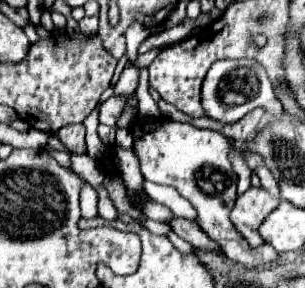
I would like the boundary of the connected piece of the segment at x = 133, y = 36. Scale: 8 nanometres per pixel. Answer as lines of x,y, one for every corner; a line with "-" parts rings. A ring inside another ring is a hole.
133,23
126,32
127,55
129,62
134,62
138,58
138,48
140,44
151,34
149,28
144,28
139,23

